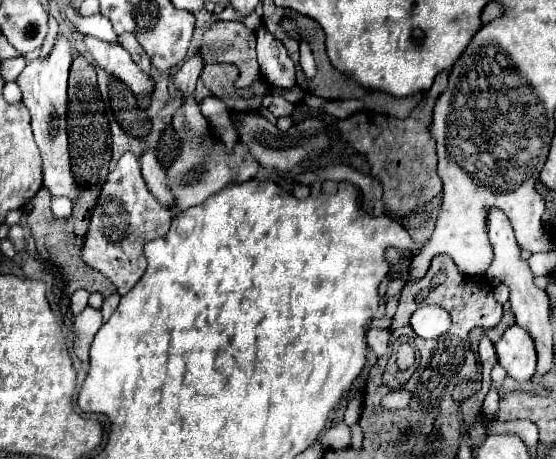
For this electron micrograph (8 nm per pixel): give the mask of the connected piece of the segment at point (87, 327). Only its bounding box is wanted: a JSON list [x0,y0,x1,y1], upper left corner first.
[73,305,103,363]

